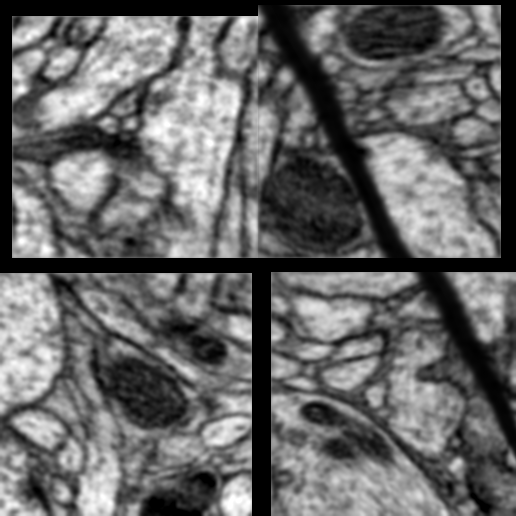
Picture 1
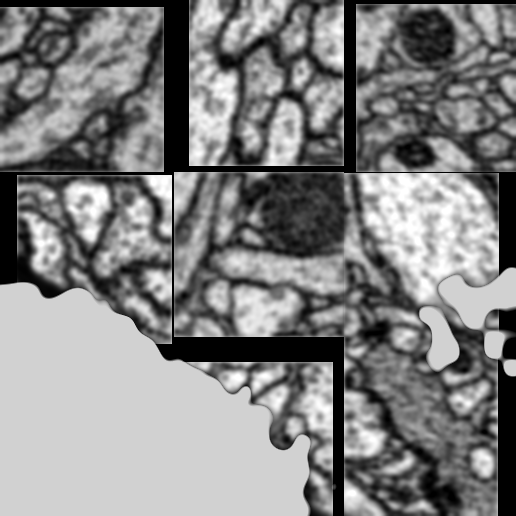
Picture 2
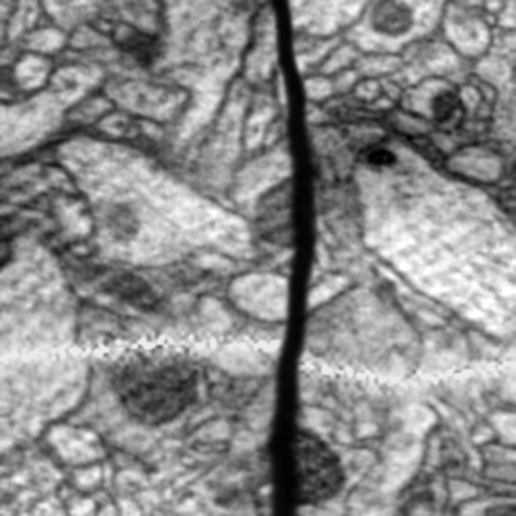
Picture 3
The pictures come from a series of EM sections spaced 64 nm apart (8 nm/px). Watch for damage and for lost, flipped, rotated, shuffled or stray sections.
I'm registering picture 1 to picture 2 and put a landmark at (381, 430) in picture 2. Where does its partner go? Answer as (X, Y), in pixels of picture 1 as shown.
(446, 427)

